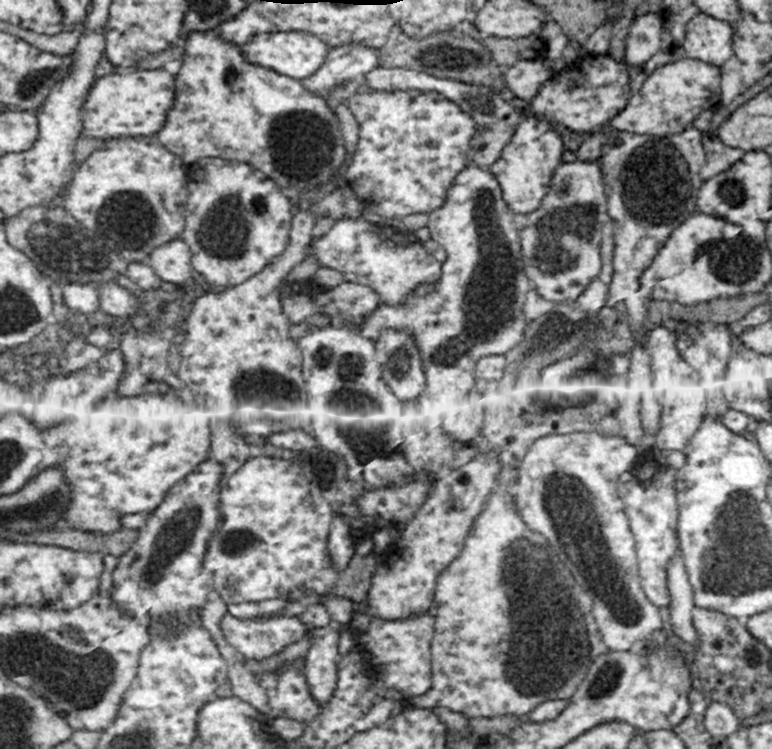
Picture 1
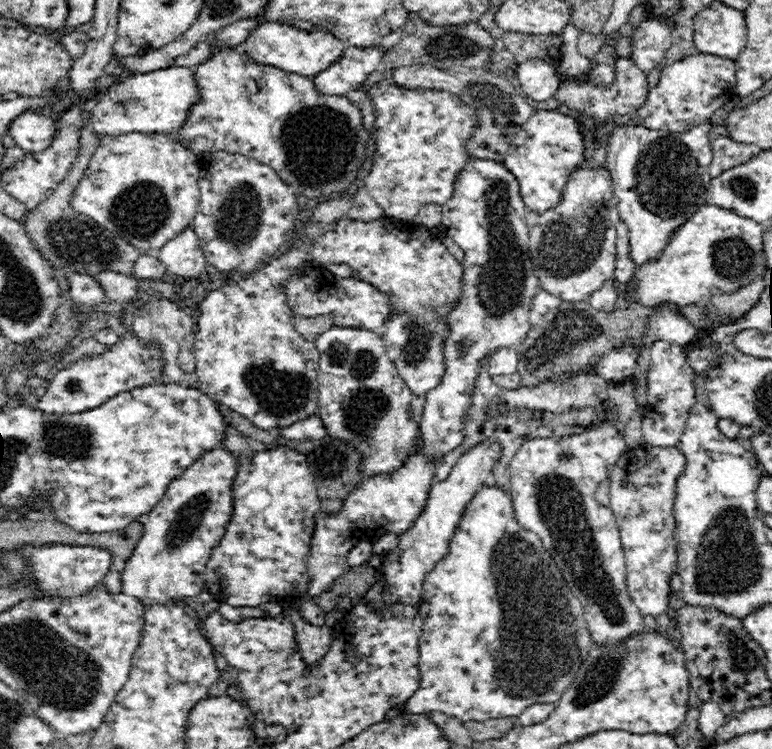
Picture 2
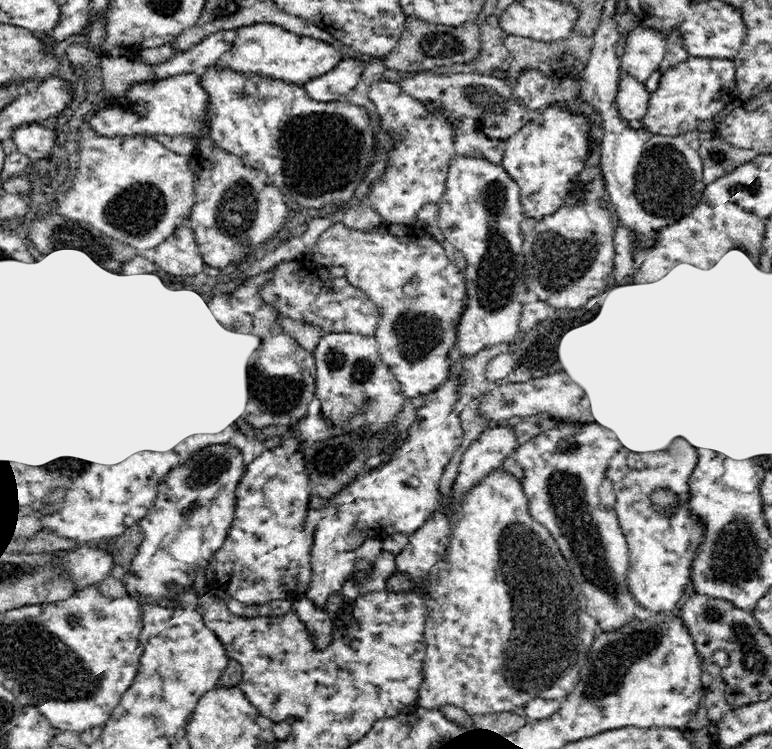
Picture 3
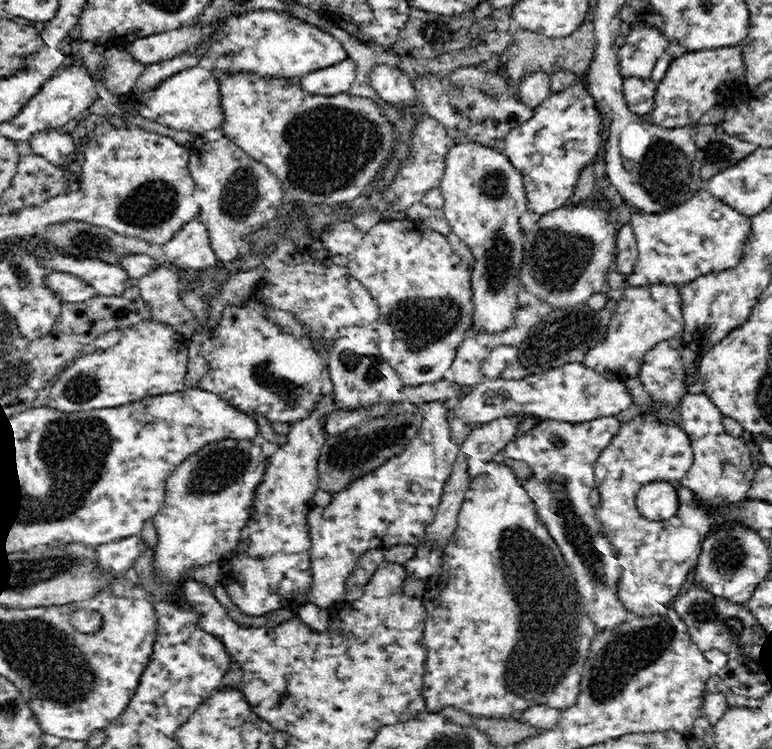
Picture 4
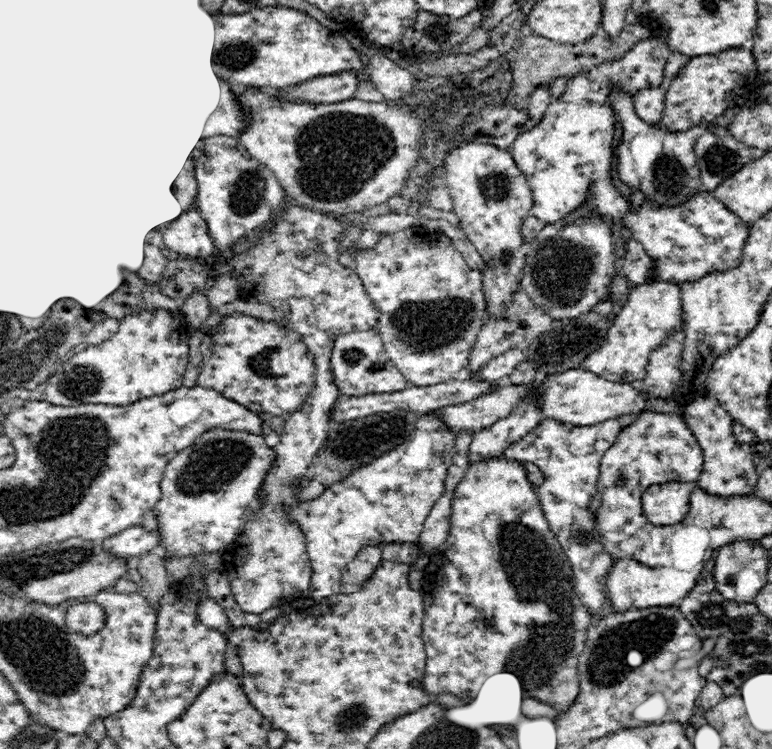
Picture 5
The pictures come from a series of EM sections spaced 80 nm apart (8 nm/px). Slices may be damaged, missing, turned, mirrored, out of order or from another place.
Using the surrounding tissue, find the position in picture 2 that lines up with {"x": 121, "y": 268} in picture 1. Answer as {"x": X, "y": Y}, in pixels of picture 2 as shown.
{"x": 132, "y": 264}

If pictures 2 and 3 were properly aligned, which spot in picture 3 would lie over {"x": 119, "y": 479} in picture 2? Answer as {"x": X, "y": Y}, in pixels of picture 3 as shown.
{"x": 114, "y": 483}

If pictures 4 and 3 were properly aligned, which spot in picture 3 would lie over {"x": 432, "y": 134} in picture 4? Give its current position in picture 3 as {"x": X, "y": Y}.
{"x": 432, "y": 142}

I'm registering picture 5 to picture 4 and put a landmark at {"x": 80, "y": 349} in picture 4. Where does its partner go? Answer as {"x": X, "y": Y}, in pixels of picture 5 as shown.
{"x": 75, "y": 345}

